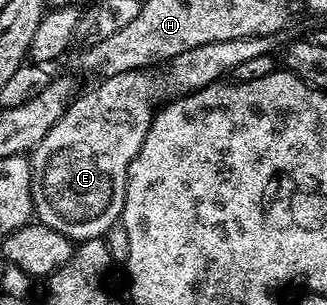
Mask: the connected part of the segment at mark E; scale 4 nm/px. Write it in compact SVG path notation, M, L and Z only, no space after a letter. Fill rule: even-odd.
M278 29L277 32L270 33L265 36L251 36L245 39L221 40L220 42L201 44L200 47L189 48L188 51L183 51L181 55L177 55L169 62L161 63L157 66L151 66L148 69L134 69L133 71L125 71L119 73L108 74L95 89L79 96L76 96L71 104L69 104L66 112L63 113L61 119L57 121L46 133L45 139L41 141L32 150L29 160L31 163L31 198L34 200L34 214L38 222L55 231L59 231L61 235L65 235L73 243L82 243L91 238L103 237L106 232L122 218L125 191L127 190L128 169L132 165L133 159L137 155L137 151L141 149L142 143L145 141L145 136L148 135L149 127L152 125L152 119L155 114L155 108L158 105L166 104L169 100L174 100L177 97L186 96L189 93L195 93L197 90L220 82L223 75L232 74L234 69L246 62L246 60L272 56L285 46L289 45L285 37L283 37L283 29Z

